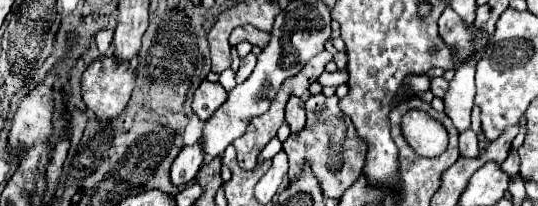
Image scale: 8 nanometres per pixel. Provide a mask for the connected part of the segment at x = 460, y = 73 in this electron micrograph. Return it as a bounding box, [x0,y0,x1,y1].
[443,56,477,132]

